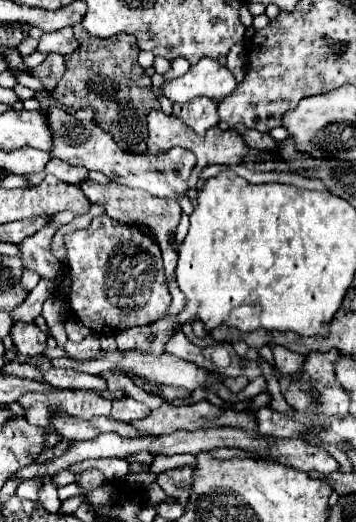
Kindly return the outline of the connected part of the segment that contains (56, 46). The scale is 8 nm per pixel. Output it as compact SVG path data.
M65 27L57 33L43 33L37 47L37 51L41 53L61 53L61 55L67 55L75 49L77 49L77 39L73 37L71 27Z

